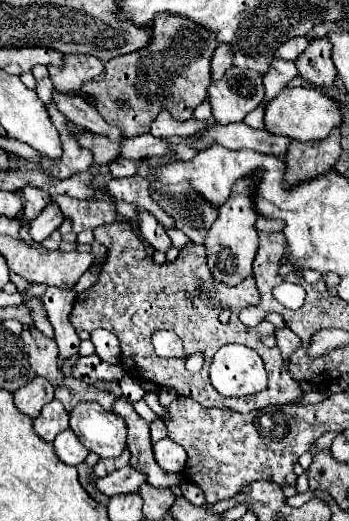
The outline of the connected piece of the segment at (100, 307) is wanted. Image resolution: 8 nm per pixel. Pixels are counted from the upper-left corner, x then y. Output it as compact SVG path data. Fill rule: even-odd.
M127 223L101 225L93 233L95 239L101 245L105 245L109 253L105 257L97 283L77 295L69 319L75 325L75 329L83 329L91 333L93 329L101 327L115 333L121 343L121 367L125 369L125 373L129 373L133 379L153 381L157 385L169 385L179 395L191 397L203 407L219 407L221 403L239 413L249 413L267 405L297 403L303 399L305 391L281 367L283 359L279 349L277 347L269 349L263 345L263 337L273 335L275 327L267 321L261 321L257 327L249 329L239 321L239 311L259 301L259 291L255 287L253 277L233 287L215 281L207 267L205 245L195 245L195 243L189 243L185 249L181 249L175 263L157 265L155 261L147 259L143 243L137 239L137 235L131 231ZM221 307L233 309L227 323L219 321ZM157 329L175 331L185 345L185 353L189 355L203 353L205 357L203 369L199 373L189 373L185 369L185 357L161 359L157 353L153 353L151 335ZM225 343L241 343L245 347L255 349L261 355L269 375L269 387L265 391L255 395L245 395L245 397L225 397L225 399L219 397L219 393L209 383L209 365L213 355Z

